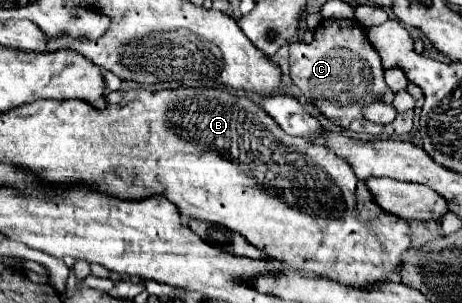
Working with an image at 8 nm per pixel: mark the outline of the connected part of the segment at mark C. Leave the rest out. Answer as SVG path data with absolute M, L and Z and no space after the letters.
M323 19L315 29L311 43L291 43L289 49L289 75L293 83L301 89L309 103L313 103L333 125L343 127L355 133L369 133L373 137L381 135L405 135L411 131L413 113L401 113L389 125L377 125L365 121L361 107L369 101L375 101L377 95L383 95L383 101L393 101L393 93L383 79L381 57L369 43L367 31L361 25L341 27L335 19Z

